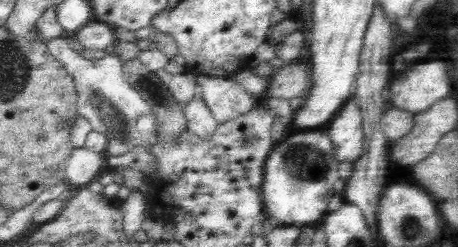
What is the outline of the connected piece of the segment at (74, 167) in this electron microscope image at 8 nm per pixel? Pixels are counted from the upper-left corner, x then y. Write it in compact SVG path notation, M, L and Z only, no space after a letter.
M74 148L69 155L65 169L65 180L76 187L89 185L97 179L100 170L106 166L106 156L86 149Z

